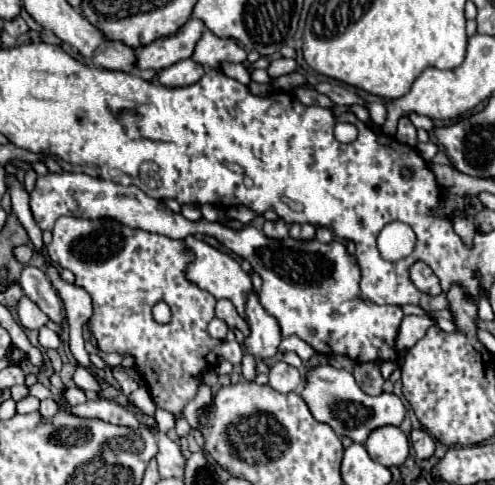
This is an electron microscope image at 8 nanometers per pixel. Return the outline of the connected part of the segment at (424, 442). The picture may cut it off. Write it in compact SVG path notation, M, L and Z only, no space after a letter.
M413 430L409 438L411 438L417 460L425 460L435 454L435 440L425 430Z

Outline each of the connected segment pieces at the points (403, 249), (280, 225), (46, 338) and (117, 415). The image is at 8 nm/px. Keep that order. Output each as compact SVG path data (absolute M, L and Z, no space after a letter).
M391 222L381 230L377 238L377 247L386 260L398 260L413 252L415 234L403 222Z
M279 218L279 220L275 220L275 222L265 222L265 226L263 226L263 232L269 236L269 238L287 238L289 236L289 224L283 220L283 218Z
M43 326L41 330L39 330L39 344L43 346L43 348L59 348L61 346L61 336L57 334L57 332L53 332L53 330L49 330L47 326Z
M89 400L85 404L71 406L69 414L79 416L79 418L97 418L97 420L117 424L117 426L129 426L129 428L139 426L139 420L129 410L109 400Z

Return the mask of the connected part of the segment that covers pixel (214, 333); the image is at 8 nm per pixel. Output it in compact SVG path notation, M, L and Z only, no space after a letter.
M213 318L213 320L209 322L209 328L207 328L209 336L211 336L211 338L217 338L217 340L223 340L225 334L227 334L227 330L229 330L229 326L227 326L223 320L219 320L219 318Z

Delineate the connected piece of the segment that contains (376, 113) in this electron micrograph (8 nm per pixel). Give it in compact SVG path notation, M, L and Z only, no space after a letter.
M369 102L367 104L369 116L375 124L383 124L385 122L385 104L383 102Z

